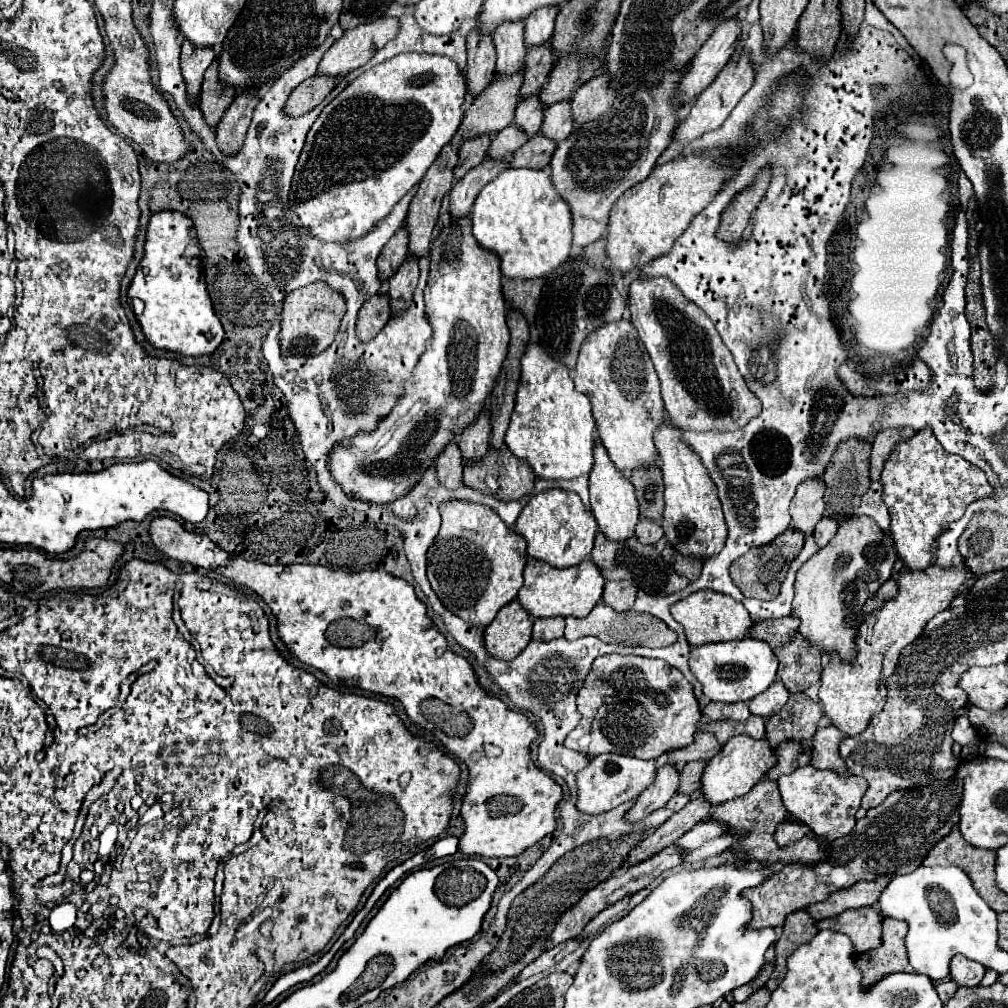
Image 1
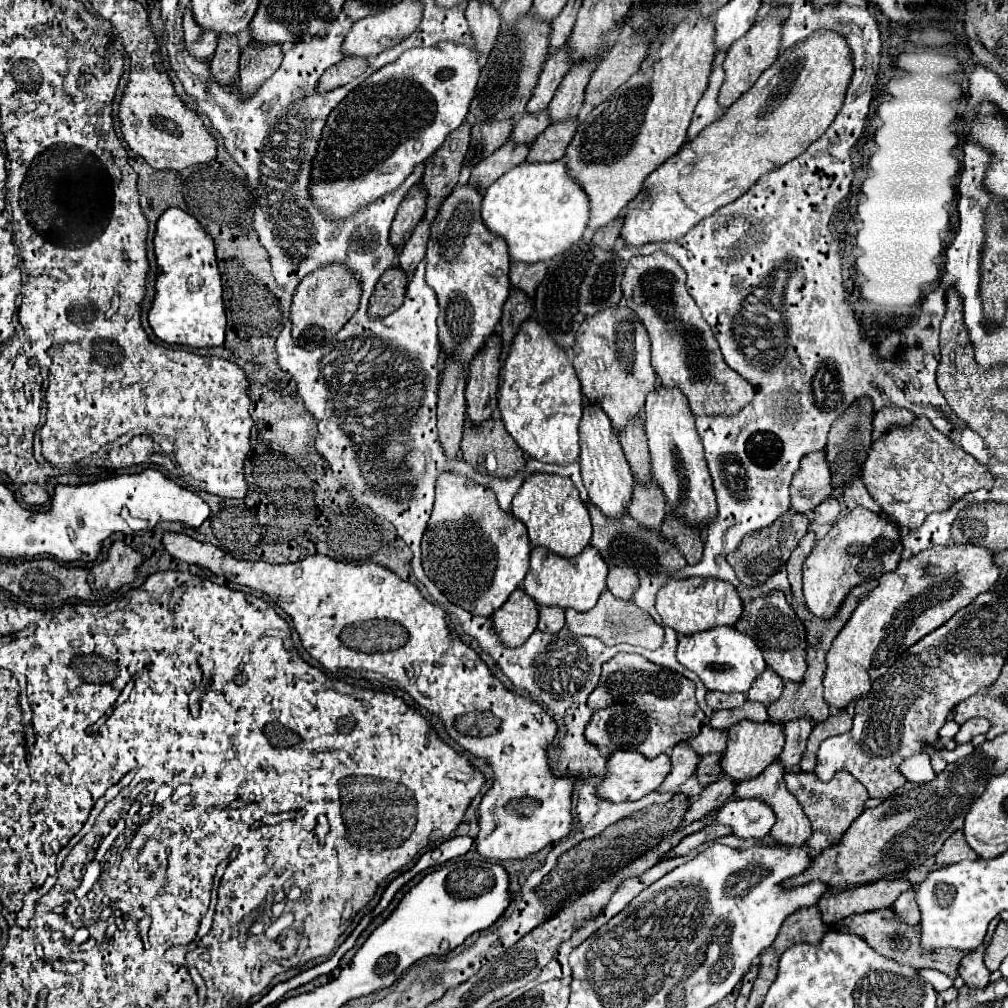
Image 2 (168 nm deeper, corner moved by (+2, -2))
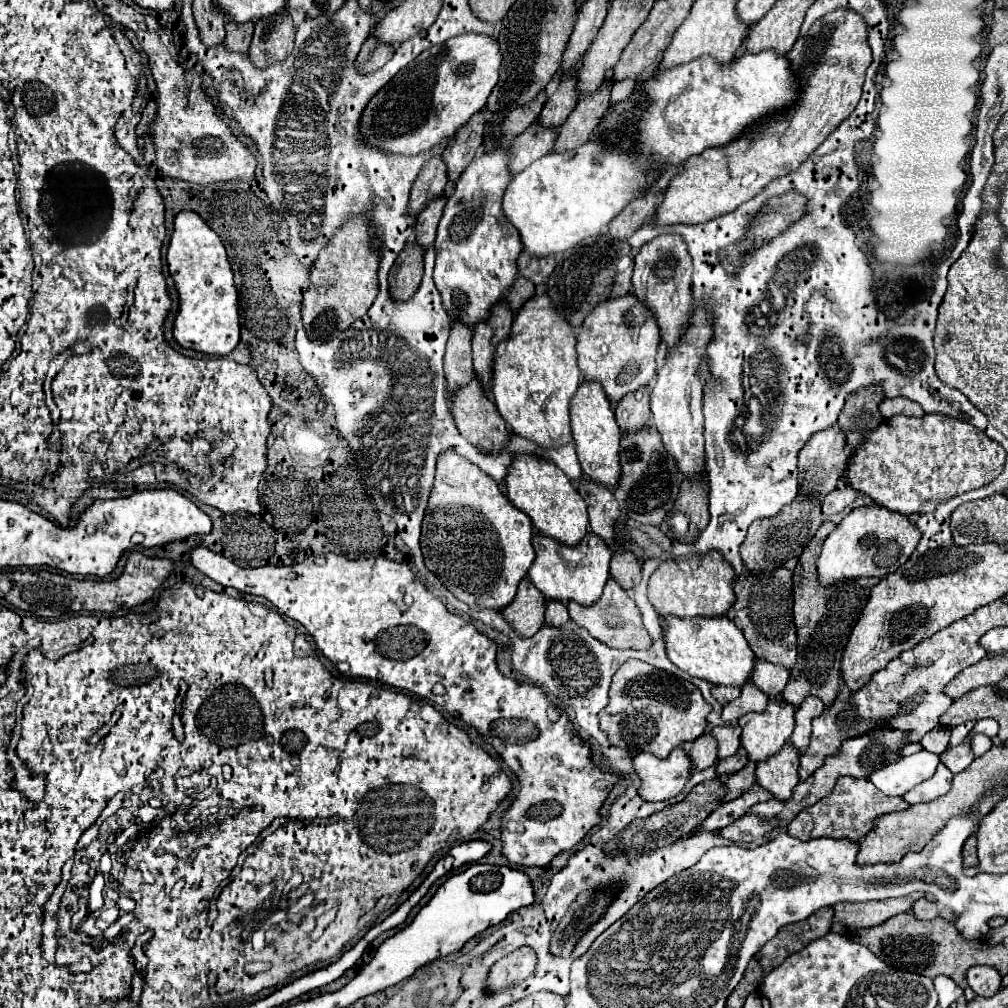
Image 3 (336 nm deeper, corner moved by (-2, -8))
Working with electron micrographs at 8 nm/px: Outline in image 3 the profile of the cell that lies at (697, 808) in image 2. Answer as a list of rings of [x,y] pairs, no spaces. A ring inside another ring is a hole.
[[[748,763],[744,769],[740,769],[728,777],[728,795],[724,797],[724,801],[732,801],[732,799],[740,797],[742,793],[750,791],[754,783],[756,783],[756,765]]]

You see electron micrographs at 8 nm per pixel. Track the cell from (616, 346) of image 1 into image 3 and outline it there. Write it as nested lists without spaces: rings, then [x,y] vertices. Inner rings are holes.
[[[634,293],[616,297],[616,299],[608,299],[604,303],[598,303],[592,313],[588,313],[588,317],[584,319],[580,333],[578,333],[578,343],[576,343],[576,351],[578,351],[578,367],[584,375],[586,381],[598,381],[608,399],[612,403],[618,403],[626,393],[636,391],[638,387],[644,387],[652,381],[652,377],[656,375],[656,349],[660,343],[660,327],[656,323],[656,317],[652,315],[652,311],[648,309],[648,305],[644,301],[638,301]]]

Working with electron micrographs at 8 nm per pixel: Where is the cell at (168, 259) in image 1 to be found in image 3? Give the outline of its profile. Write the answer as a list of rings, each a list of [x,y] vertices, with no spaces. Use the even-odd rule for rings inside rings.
[[[180,211],[176,215],[168,247],[168,267],[180,295],[180,311],[174,321],[176,341],[184,349],[198,353],[228,355],[240,341],[238,289],[220,237],[198,213]]]

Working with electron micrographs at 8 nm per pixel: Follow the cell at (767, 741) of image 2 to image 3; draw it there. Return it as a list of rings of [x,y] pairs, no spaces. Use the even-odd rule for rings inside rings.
[[[770,699],[768,707],[762,713],[748,713],[738,719],[738,725],[742,727],[742,747],[748,751],[748,759],[754,763],[760,763],[782,749],[782,745],[790,739],[794,731],[794,707],[786,703],[784,699]]]

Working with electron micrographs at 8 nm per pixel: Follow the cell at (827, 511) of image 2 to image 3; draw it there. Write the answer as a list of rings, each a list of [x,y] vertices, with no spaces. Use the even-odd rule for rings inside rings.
[[[852,487],[836,489],[836,491],[832,491],[830,495],[824,497],[824,501],[822,501],[822,511],[824,511],[824,515],[840,513],[844,507],[852,505],[856,497],[858,497],[858,491],[854,491]]]

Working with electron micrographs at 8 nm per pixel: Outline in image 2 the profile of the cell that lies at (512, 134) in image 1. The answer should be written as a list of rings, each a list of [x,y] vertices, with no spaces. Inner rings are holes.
[[[544,111],[536,113],[536,115],[524,113],[522,119],[514,125],[514,129],[510,133],[510,141],[530,145],[548,127],[548,123],[550,123],[550,117]]]

